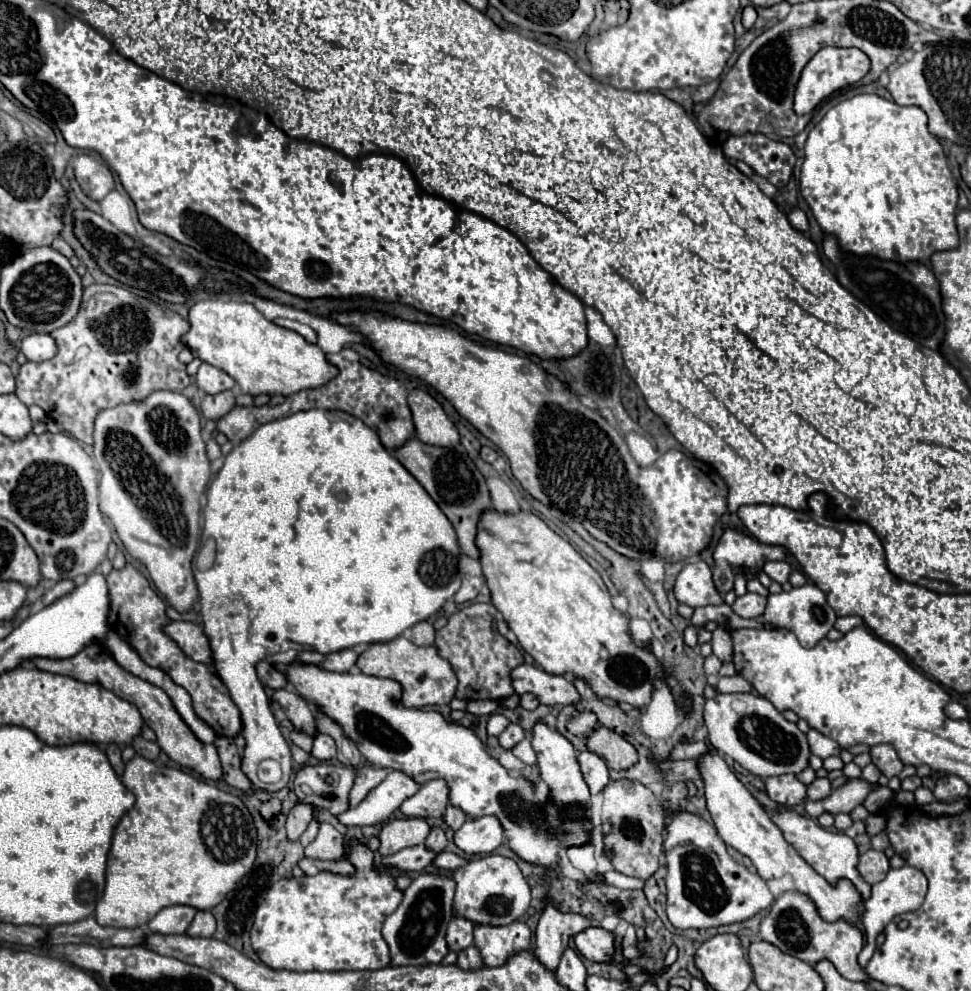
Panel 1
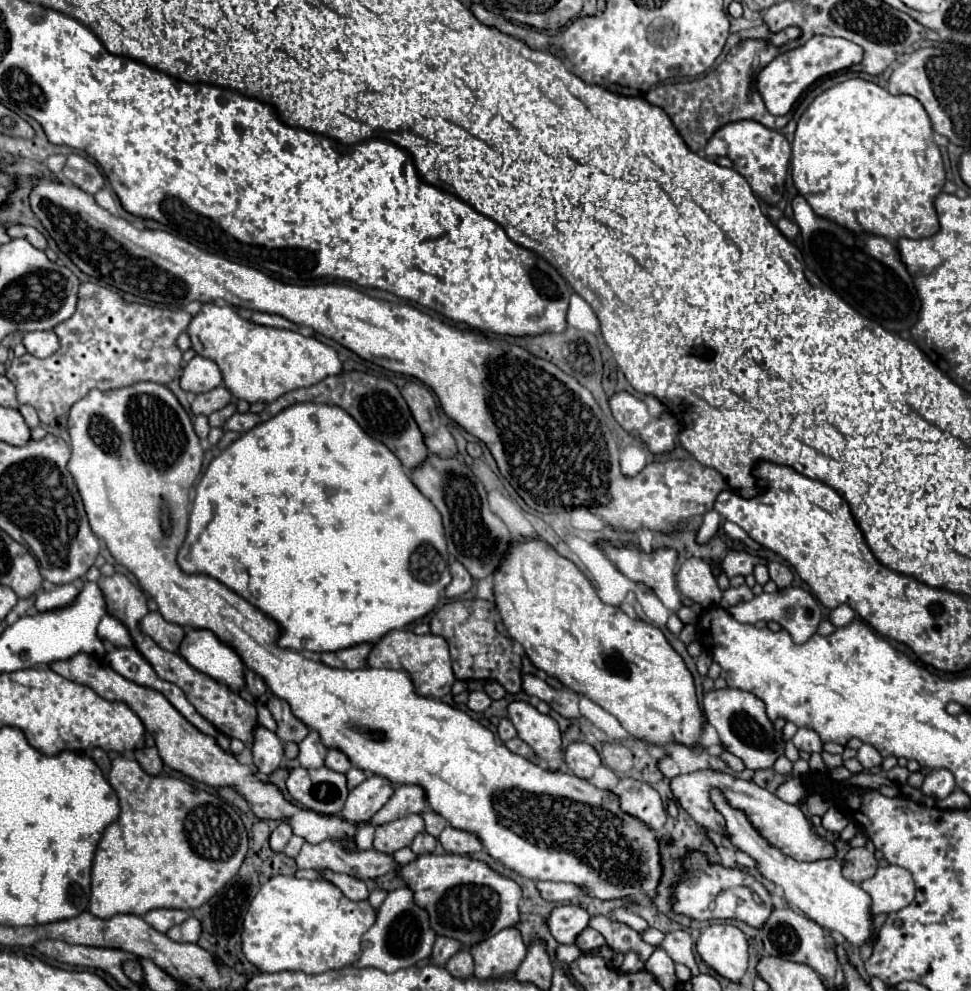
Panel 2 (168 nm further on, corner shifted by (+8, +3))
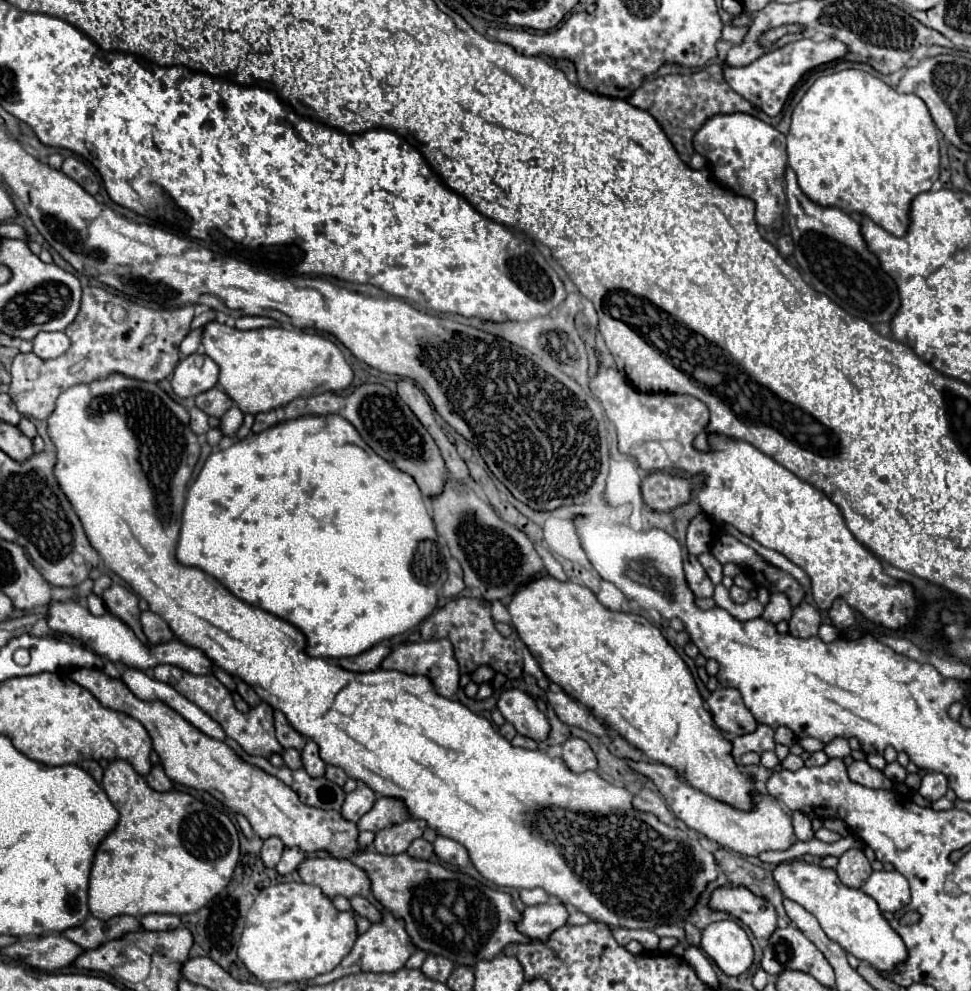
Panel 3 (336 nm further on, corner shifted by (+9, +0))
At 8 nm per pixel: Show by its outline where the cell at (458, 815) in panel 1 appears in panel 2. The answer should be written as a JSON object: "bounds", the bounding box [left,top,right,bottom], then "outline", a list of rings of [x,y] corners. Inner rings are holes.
{"bounds":[422,809,448,837],"outline":[[[426,809],[426,811],[422,813],[422,817],[424,817],[424,821],[426,821],[426,831],[428,831],[430,835],[434,835],[434,837],[438,837],[438,835],[442,833],[442,829],[448,825],[448,821],[446,821],[442,815],[434,813],[432,809]]]}

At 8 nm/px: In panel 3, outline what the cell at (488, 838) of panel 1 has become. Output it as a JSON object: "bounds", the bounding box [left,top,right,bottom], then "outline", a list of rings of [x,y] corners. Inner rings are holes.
{"bounds":[433,836,471,866],"outline":[[[437,836],[433,846],[435,846],[437,858],[443,860],[443,862],[449,862],[449,864],[455,864],[455,866],[467,866],[471,862],[465,846],[447,838],[447,836]]]}

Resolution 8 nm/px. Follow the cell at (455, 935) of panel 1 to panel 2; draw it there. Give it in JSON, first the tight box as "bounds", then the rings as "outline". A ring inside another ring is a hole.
{"bounds":[430,939,462,967],"outline":[[[436,939],[434,943],[434,949],[432,949],[432,955],[430,955],[430,963],[432,965],[438,965],[438,967],[444,967],[446,961],[456,955],[462,947],[458,947],[458,943],[454,943],[454,939]]]}

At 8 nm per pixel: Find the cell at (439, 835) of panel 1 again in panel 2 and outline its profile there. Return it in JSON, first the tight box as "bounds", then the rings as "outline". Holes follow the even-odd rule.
{"bounds":[410,831,438,855],"outline":[[[424,831],[424,833],[418,833],[418,835],[416,835],[416,839],[414,839],[414,843],[412,843],[410,849],[412,849],[416,855],[424,855],[424,853],[432,853],[434,847],[436,847],[436,843],[438,843],[438,839],[434,839],[432,835],[428,835],[428,833]]]}

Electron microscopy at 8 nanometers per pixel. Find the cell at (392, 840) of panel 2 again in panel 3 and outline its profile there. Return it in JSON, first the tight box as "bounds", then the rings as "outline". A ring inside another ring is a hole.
{"bounds":[373,818,427,856],"outline":[[[407,818],[403,824],[397,824],[397,826],[379,830],[379,832],[375,834],[373,848],[375,848],[379,854],[385,854],[385,856],[403,854],[415,838],[421,838],[421,836],[423,836],[425,828],[427,828],[427,822],[425,822],[425,820]]]}

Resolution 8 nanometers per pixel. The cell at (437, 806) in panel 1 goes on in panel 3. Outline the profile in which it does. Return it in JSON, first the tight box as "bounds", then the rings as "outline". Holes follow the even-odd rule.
{"bounds":[357,796,409,832],"outline":[[[379,796],[375,806],[357,822],[357,826],[359,826],[359,830],[379,832],[383,828],[401,824],[407,818],[409,818],[409,812],[407,812],[407,806],[405,806],[403,800]]]}

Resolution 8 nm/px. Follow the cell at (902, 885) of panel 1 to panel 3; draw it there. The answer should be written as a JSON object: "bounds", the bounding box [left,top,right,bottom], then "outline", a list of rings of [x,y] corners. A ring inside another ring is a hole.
{"bounds":[861,870,911,912],"outline":[[[897,870],[873,872],[869,880],[861,886],[861,890],[869,894],[883,912],[897,912],[911,900],[909,882]]]}

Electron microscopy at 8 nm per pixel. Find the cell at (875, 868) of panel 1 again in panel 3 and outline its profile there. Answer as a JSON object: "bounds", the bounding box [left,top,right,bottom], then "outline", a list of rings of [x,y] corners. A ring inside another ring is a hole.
{"bounds":[835,848,873,888],"outline":[[[859,848],[847,850],[839,858],[839,864],[835,870],[837,870],[839,880],[849,888],[861,888],[865,884],[865,880],[869,878],[869,874],[873,872],[869,860],[865,858],[863,850],[859,850]]]}

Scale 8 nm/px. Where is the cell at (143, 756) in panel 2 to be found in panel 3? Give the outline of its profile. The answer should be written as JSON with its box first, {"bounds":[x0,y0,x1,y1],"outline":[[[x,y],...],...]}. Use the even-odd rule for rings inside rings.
{"bounds":[145,764,173,792],"outline":[[[155,764],[151,768],[151,772],[145,776],[145,780],[149,782],[149,786],[157,792],[167,792],[167,790],[173,790],[173,782],[165,776],[163,772],[163,766],[161,764]]]}

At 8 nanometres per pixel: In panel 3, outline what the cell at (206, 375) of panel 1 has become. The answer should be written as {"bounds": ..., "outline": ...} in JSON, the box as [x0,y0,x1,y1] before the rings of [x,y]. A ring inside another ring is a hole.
{"bounds":[171,354,219,398],"outline":[[[191,354],[183,358],[173,374],[171,386],[179,398],[189,398],[211,390],[217,384],[219,366],[207,354]]]}

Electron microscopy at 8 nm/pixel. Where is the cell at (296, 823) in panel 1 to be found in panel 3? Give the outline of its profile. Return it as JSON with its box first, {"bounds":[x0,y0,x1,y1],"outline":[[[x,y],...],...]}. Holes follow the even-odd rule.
{"bounds":[261,836,285,868],"outline":[[[275,836],[267,838],[267,840],[265,840],[265,844],[263,844],[263,850],[261,850],[261,858],[263,858],[265,866],[275,868],[275,866],[277,866],[277,862],[281,860],[283,848],[285,848],[285,846],[283,846],[283,842],[281,842],[279,838],[275,838]]]}

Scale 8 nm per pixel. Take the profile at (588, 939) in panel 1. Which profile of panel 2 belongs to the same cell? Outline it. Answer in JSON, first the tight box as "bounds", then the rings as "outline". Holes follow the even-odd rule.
{"bounds":[546,905,590,945],"outline":[[[560,905],[550,911],[550,915],[546,917],[546,925],[558,943],[570,945],[574,943],[578,931],[582,931],[588,925],[588,919],[590,915],[582,907]]]}

